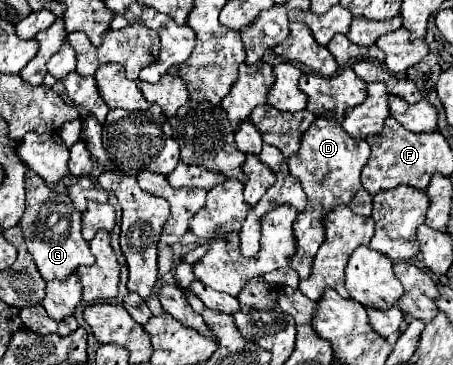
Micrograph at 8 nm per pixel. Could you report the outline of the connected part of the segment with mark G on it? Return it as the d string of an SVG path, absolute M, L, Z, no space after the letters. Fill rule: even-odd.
M27 166L25 174L25 190L27 190L27 208L21 218L23 236L27 242L27 250L31 252L43 280L65 280L69 274L75 272L77 266L93 264L95 256L89 250L89 242L81 236L81 212L73 208L73 202L67 194L57 194L45 186L45 182ZM59 212L61 220L55 226L47 226L49 214Z

